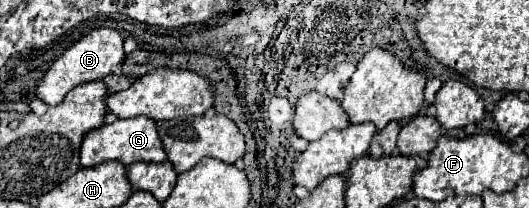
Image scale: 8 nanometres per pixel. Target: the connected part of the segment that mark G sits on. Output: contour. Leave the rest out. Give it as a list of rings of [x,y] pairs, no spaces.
[[[133,117],[133,119],[119,119],[111,125],[103,125],[99,129],[89,131],[83,137],[81,151],[79,151],[79,163],[81,167],[93,167],[103,161],[119,161],[123,165],[147,161],[147,163],[163,163],[167,155],[163,153],[161,141],[159,141],[159,129],[155,121],[149,121],[149,117]]]

